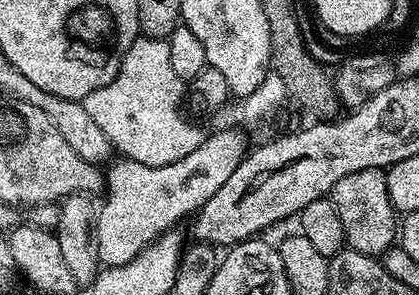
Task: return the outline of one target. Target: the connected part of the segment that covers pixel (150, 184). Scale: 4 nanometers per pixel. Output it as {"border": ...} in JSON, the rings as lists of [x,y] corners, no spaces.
{"border":[[[232,129],[221,130],[218,134],[211,135],[210,138],[209,135],[204,137],[199,148],[195,148],[195,152],[183,156],[183,160],[175,160],[175,164],[148,166],[128,160],[117,160],[121,162],[115,163],[116,161],[114,161],[108,167],[107,193],[104,195],[104,198],[106,197],[105,207],[101,206],[96,211],[95,225],[95,239],[102,267],[122,266],[135,260],[135,256],[139,256],[143,252],[143,248],[147,248],[162,234],[166,234],[181,224],[177,222],[183,221],[185,217],[188,219],[190,216],[196,215],[201,206],[207,204],[207,200],[211,200],[211,196],[215,196],[215,192],[219,192],[219,188],[231,177],[231,172],[235,172],[235,168],[239,168],[242,158],[247,153],[245,138],[241,135],[244,133],[240,129]]]}

